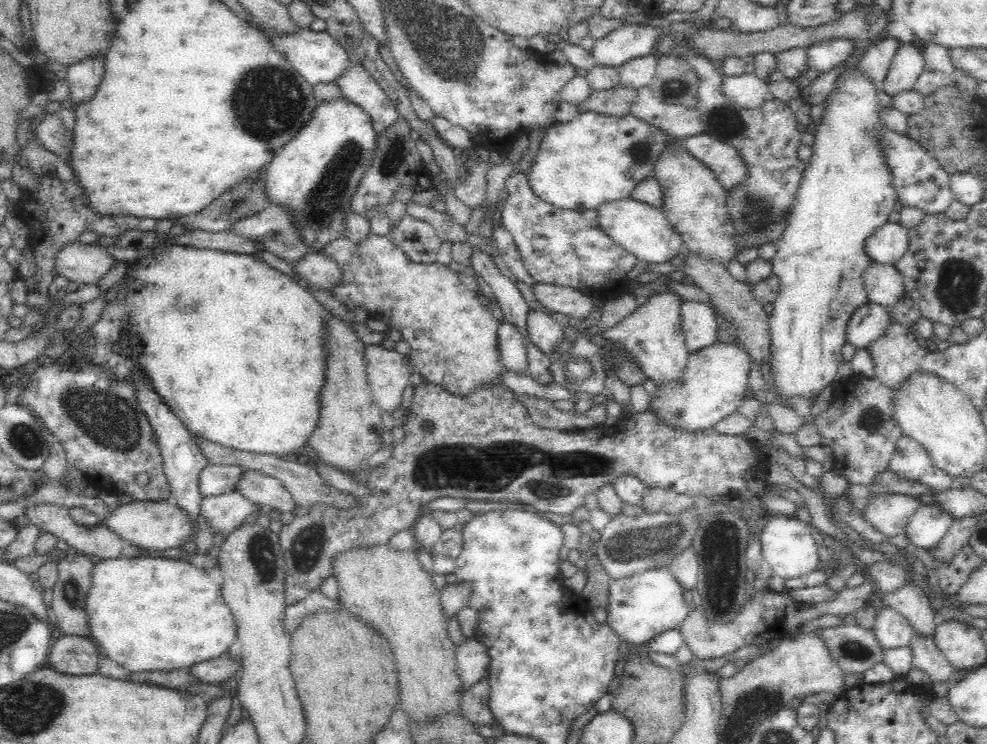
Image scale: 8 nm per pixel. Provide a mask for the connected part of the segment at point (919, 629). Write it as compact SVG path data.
M906 583L902 588L882 595L877 602L899 612L918 637L932 637L935 633L939 620L918 586Z

